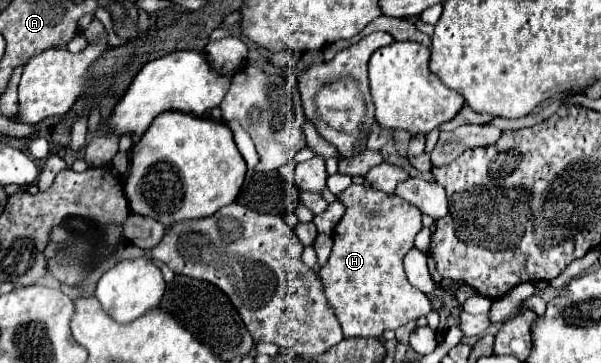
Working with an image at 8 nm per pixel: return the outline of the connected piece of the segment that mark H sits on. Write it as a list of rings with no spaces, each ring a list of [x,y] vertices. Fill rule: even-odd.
[[[350,185],[338,199],[346,205],[346,213],[334,227],[334,247],[318,275],[324,281],[328,303],[336,309],[344,337],[378,337],[386,329],[426,317],[432,309],[430,299],[408,285],[402,269],[402,259],[422,229],[418,207],[414,209],[398,195],[386,195],[368,185]]]

